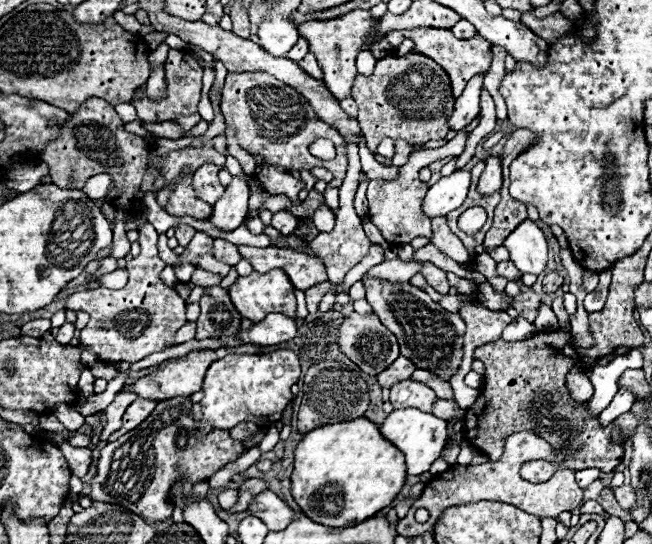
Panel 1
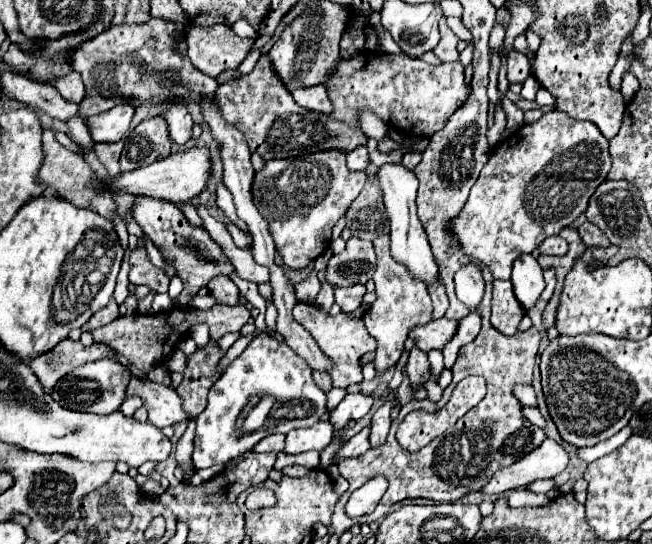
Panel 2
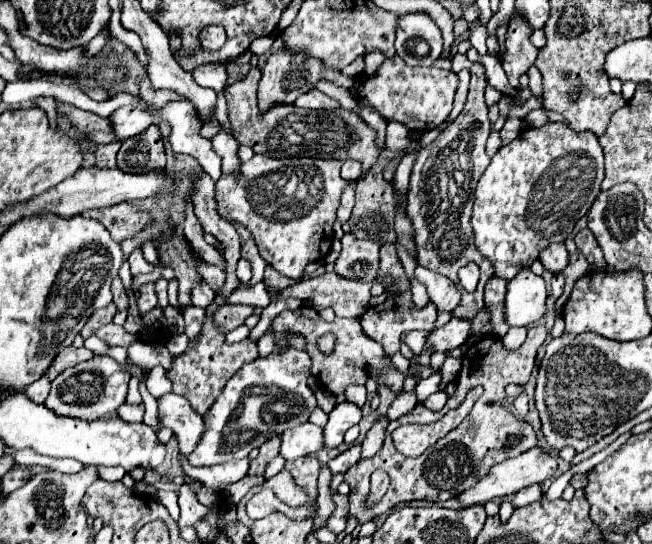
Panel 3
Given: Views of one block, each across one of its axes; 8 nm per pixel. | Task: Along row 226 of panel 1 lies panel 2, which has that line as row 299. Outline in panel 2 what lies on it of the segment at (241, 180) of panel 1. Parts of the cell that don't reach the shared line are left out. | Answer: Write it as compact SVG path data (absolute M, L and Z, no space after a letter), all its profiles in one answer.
M214 276L210 280L210 294L218 300L218 304L238 304L238 288L228 276Z

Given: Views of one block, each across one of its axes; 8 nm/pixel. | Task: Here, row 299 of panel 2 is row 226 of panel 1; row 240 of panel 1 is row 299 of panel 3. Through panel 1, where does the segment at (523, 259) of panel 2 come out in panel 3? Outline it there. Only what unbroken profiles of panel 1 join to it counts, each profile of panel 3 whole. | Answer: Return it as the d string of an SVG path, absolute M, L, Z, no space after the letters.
M522 268L516 278L508 282L508 294L504 298L504 322L514 328L514 326L530 326L538 322L546 314L546 284L540 276L532 274L530 268Z

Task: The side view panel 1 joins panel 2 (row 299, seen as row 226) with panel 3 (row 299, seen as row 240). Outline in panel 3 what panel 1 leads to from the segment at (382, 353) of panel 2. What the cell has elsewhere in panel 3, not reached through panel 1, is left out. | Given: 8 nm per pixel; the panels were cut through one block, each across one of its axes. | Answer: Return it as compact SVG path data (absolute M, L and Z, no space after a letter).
M384 244L380 248L380 276L384 276L384 274L394 274L396 276L396 284L390 286L390 288L386 288L386 294L388 294L386 302L368 308L364 312L364 316L360 318L360 322L362 322L362 330L366 332L366 336L370 336L372 340L380 342L384 346L384 350L388 352L388 356L392 356L394 352L400 350L400 336L406 330L432 330L434 328L436 310L434 310L432 302L428 302L428 306L424 310L414 308L410 284L408 284L408 278L404 276L404 268L400 268L394 244Z

